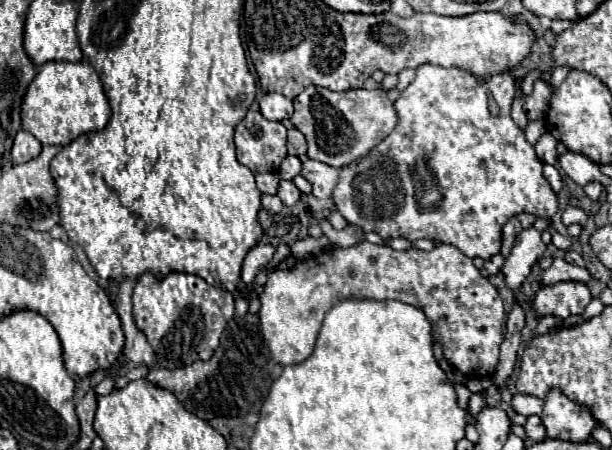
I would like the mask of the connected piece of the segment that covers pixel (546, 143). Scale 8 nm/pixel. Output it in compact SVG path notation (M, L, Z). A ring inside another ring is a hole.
M543 132L543 136L535 144L535 152L543 162L555 164L555 160L557 160L557 140L549 132Z

